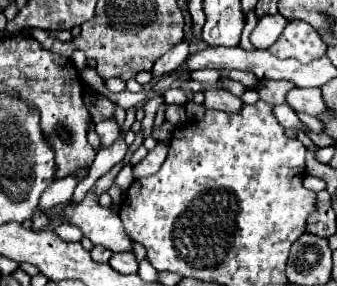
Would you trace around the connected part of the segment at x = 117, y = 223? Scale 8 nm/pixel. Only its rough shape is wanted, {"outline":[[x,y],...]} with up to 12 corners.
{"outline":[[92,191],[66,207],[66,221],[112,253],[132,251],[116,211]]}

